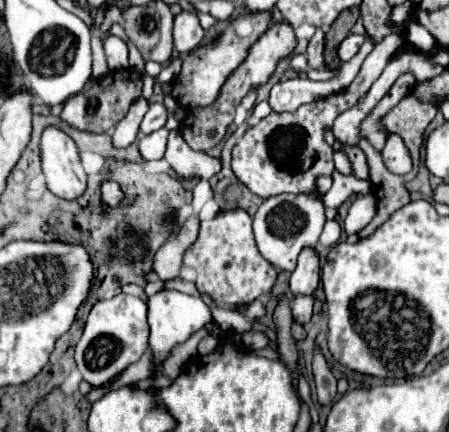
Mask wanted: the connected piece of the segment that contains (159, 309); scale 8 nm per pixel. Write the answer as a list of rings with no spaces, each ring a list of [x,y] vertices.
[[[162,290],[148,298],[148,324],[150,324],[150,350],[152,350],[152,378],[156,378],[162,370],[162,364],[172,354],[174,346],[184,344],[194,332],[212,322],[210,308],[202,302],[200,296],[188,296],[176,290]]]

